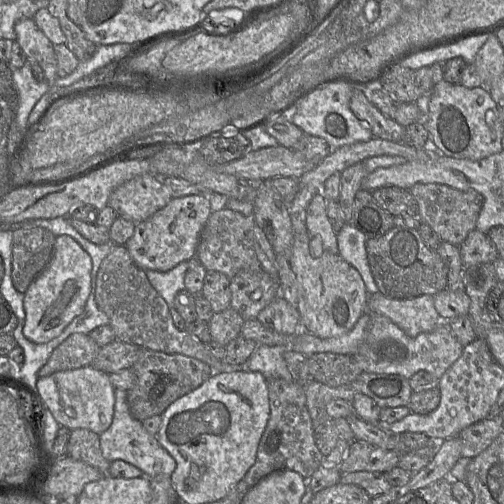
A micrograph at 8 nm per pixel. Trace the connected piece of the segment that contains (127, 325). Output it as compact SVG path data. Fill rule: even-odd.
M114 245L102 261L96 278L95 300L109 317L116 340L166 354L182 354L208 364L213 372L225 371L225 363L211 354L207 344L175 327L166 301L153 288L145 271L136 265L125 245Z

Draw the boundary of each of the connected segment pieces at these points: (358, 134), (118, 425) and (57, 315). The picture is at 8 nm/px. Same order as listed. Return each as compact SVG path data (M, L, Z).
M341 79L313 91L291 110L288 115L290 121L305 134L325 139L331 147L331 152L344 145L369 141L373 138L373 134L355 117L349 107L354 87L355 83L352 81Z
M115 389L114 415L110 427L99 435L103 457L108 462L125 461L138 469L144 476L152 478L164 474L171 476L176 468L174 458L160 445L157 435L150 434L143 423L132 417L127 403L127 391Z
M67 235L57 236L47 267L31 282L24 293L24 336L43 344L59 336L80 315L91 292L92 260L77 241Z

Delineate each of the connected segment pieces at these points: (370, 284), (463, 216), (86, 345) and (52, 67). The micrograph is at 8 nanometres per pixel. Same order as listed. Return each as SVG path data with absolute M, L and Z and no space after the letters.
M345 223L336 238L339 255L358 271L368 296L378 293L367 259L366 236L350 223Z
M417 183L408 189L418 204L421 222L428 224L442 241L459 246L476 229L483 196L475 190L461 191L447 185Z
M74 333L54 349L38 376L45 377L63 370L92 365L100 346L89 334Z
M33 18L20 19L15 23L16 41L28 60L36 61L44 71L49 85L53 85L57 77L57 59L54 44L36 25Z

